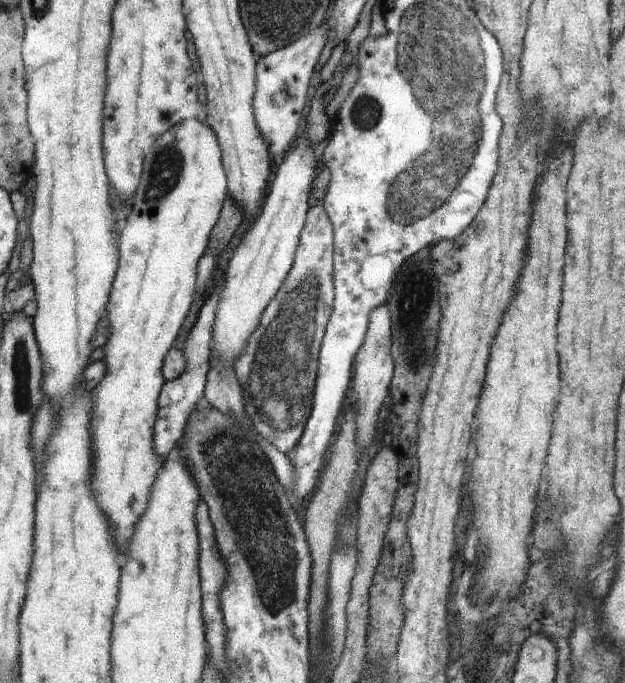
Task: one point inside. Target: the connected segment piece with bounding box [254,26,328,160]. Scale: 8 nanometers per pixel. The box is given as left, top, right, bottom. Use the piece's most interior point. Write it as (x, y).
(284, 78)

